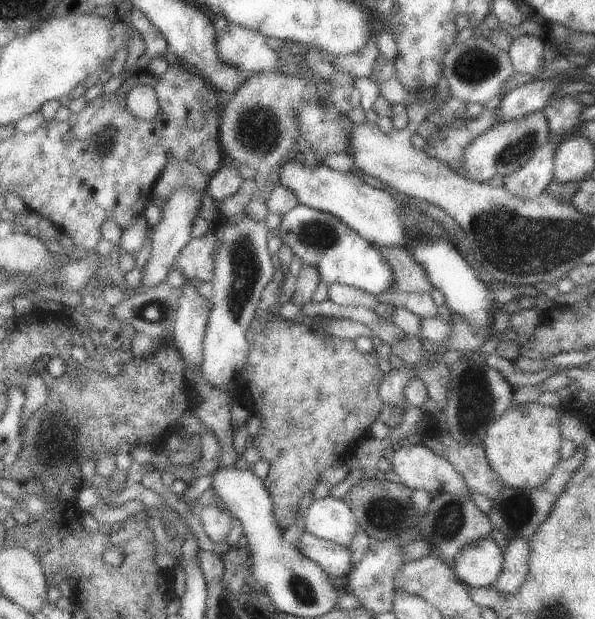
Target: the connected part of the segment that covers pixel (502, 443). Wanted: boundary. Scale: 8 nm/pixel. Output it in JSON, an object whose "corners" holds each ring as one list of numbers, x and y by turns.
{"corners":[[522,403,512,405,502,417,490,425,483,448,496,475,505,487,532,489,540,487,552,474,560,459,560,413,551,405]]}

